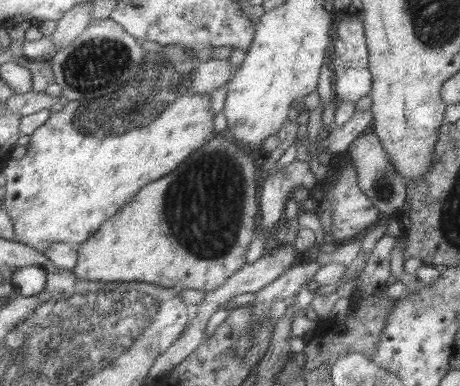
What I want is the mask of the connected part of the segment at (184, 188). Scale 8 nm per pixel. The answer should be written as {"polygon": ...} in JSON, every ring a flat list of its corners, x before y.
{"polygon":[[210,133,207,140,194,152,192,152,182,164,163,178,158,178,154,182,148,182,142,189,138,189,134,197,126,202,109,221,105,221,99,226,94,234,87,241,77,245,76,266,71,271,74,277,79,280,96,280,97,282,128,283,144,282,157,285,163,288,170,288,176,292,184,289,200,290,202,292,214,291,216,288,225,284,225,281,240,269,245,263,246,249,248,243,252,240,252,235,256,232,258,226,259,205,256,202,258,196,259,180,256,177,256,168,254,156,244,146,239,146,225,133]]}

